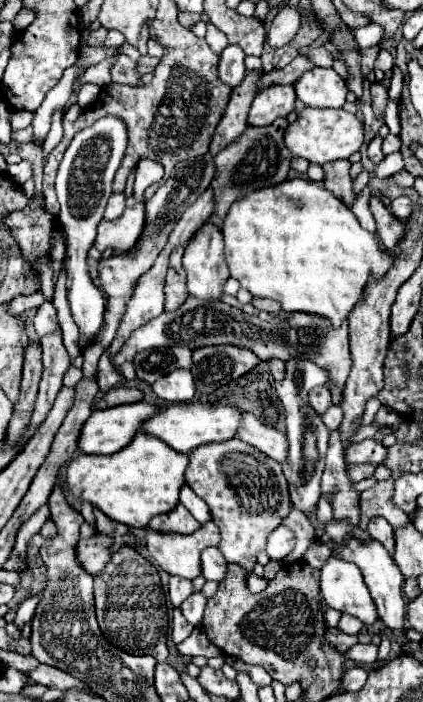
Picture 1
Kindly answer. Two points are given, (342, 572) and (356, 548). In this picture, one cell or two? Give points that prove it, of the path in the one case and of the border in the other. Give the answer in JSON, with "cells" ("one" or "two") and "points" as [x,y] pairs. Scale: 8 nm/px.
{"cells":"two","points":[[333,555],[337,559],[341,559],[341,561],[354,563],[361,570],[365,585],[369,588],[371,597],[377,606],[379,620]]}

